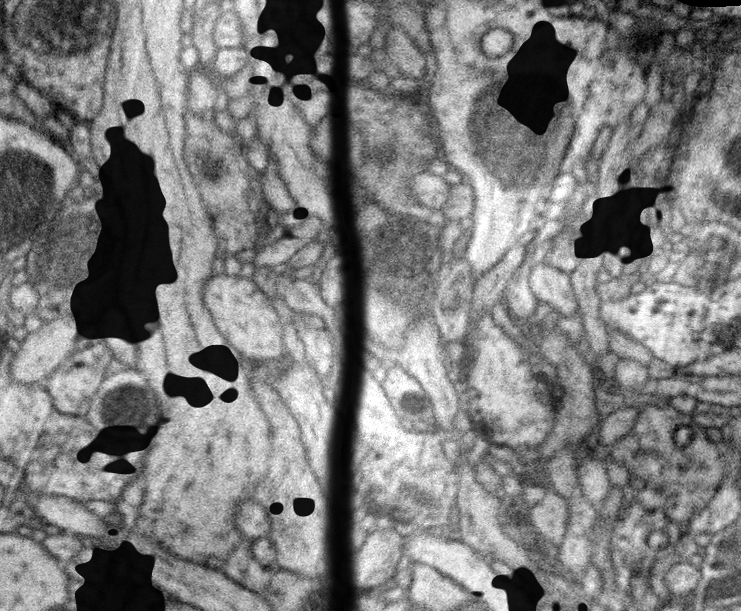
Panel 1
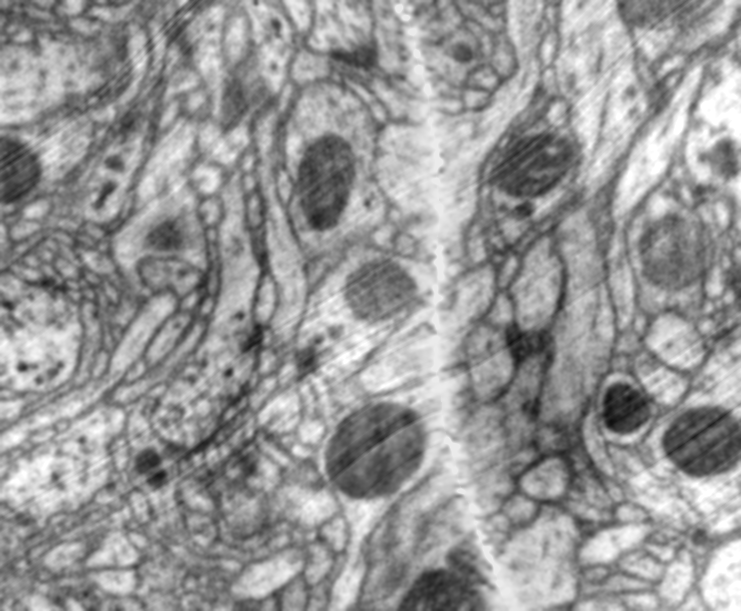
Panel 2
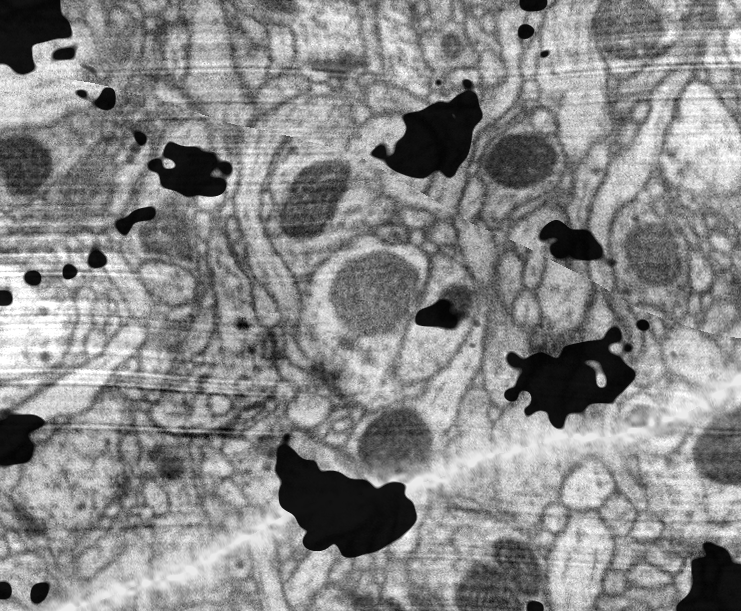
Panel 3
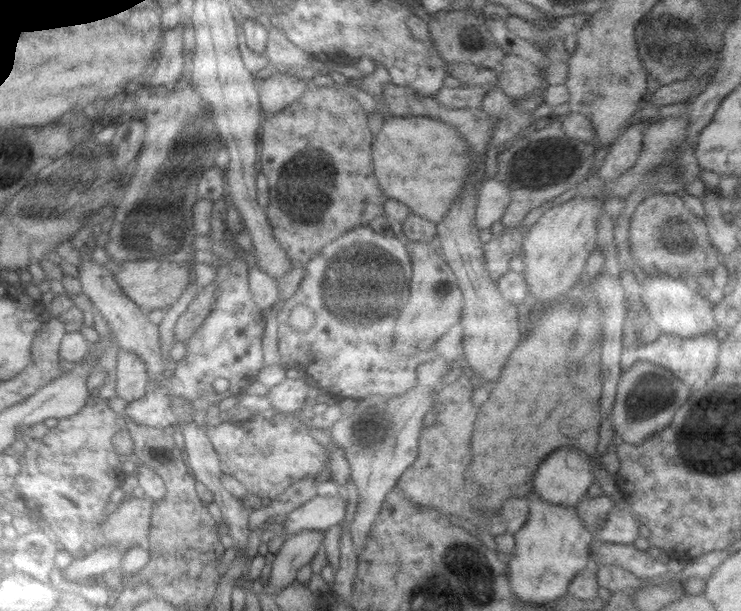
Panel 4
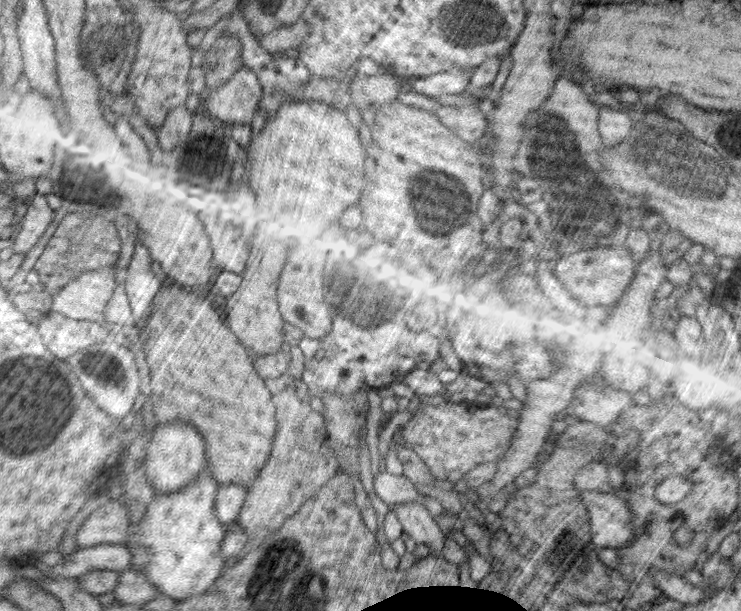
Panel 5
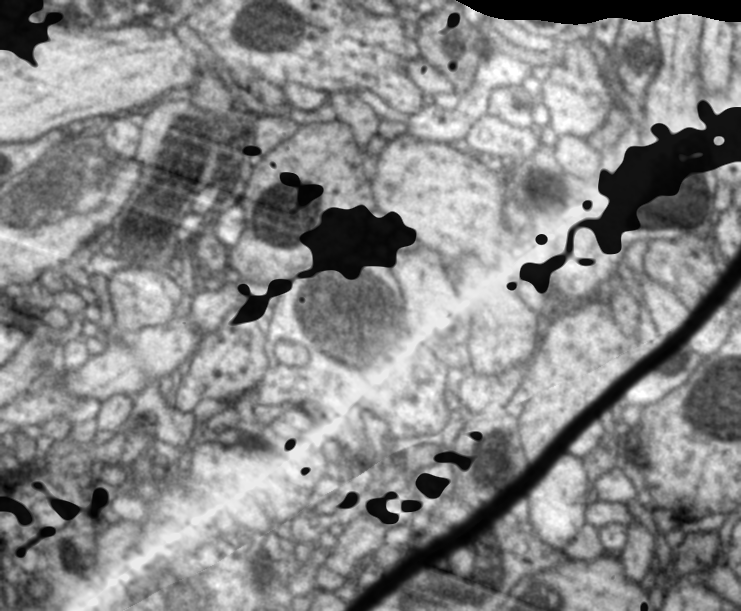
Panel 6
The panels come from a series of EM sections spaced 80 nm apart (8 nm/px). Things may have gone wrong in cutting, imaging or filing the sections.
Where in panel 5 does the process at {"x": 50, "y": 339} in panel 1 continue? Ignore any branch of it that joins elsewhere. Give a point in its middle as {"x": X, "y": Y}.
{"x": 83, "y": 300}

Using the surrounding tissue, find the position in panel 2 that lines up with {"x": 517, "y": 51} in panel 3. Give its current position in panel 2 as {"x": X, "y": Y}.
{"x": 531, "y": 45}

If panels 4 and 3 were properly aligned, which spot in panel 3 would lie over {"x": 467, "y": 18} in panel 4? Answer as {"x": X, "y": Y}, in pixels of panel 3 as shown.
{"x": 448, "y": 21}

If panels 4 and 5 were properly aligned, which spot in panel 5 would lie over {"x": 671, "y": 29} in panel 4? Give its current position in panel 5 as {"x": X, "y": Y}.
{"x": 100, "y": 33}

